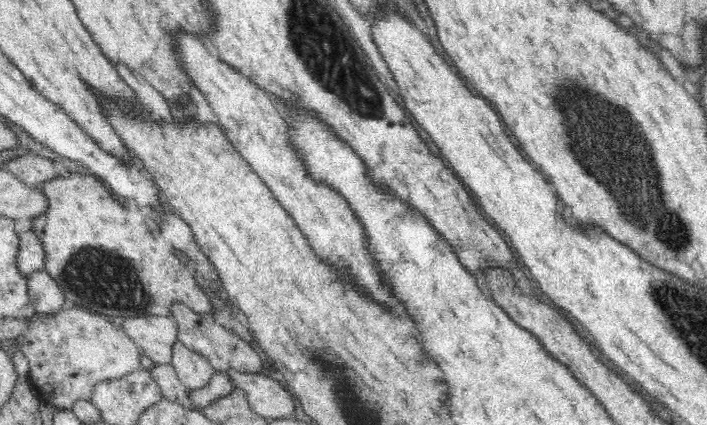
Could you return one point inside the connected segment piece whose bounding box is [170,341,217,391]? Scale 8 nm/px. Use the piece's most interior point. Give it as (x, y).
(193, 369)

